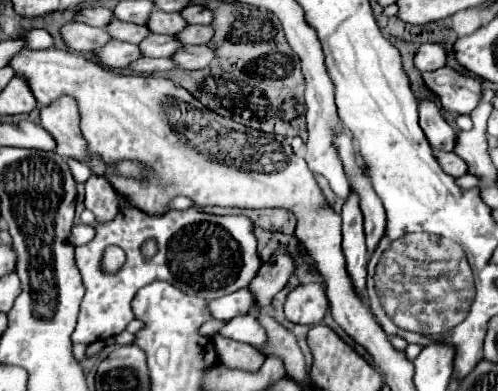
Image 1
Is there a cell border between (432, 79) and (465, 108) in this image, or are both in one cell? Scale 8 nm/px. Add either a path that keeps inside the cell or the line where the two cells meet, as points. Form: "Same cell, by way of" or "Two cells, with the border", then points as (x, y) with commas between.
Same cell, by way of (433, 84), (440, 88)

